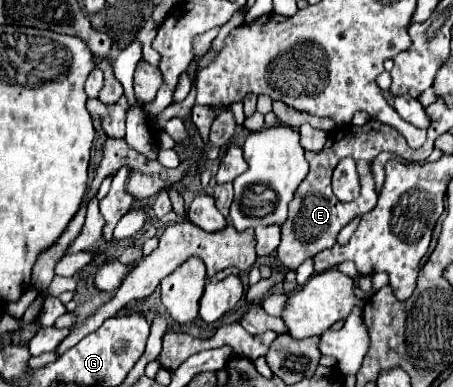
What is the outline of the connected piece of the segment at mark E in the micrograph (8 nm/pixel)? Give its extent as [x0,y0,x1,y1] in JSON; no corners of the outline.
[278,120,434,270]

